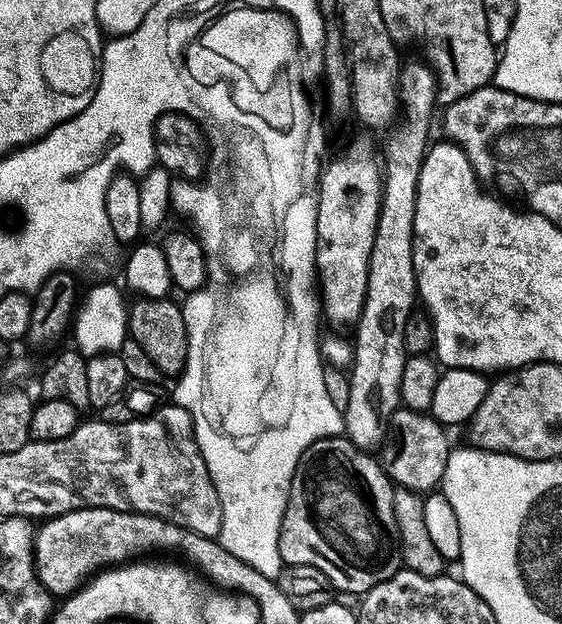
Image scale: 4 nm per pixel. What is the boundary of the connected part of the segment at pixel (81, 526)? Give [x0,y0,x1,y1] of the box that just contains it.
[34,507,275,599]

